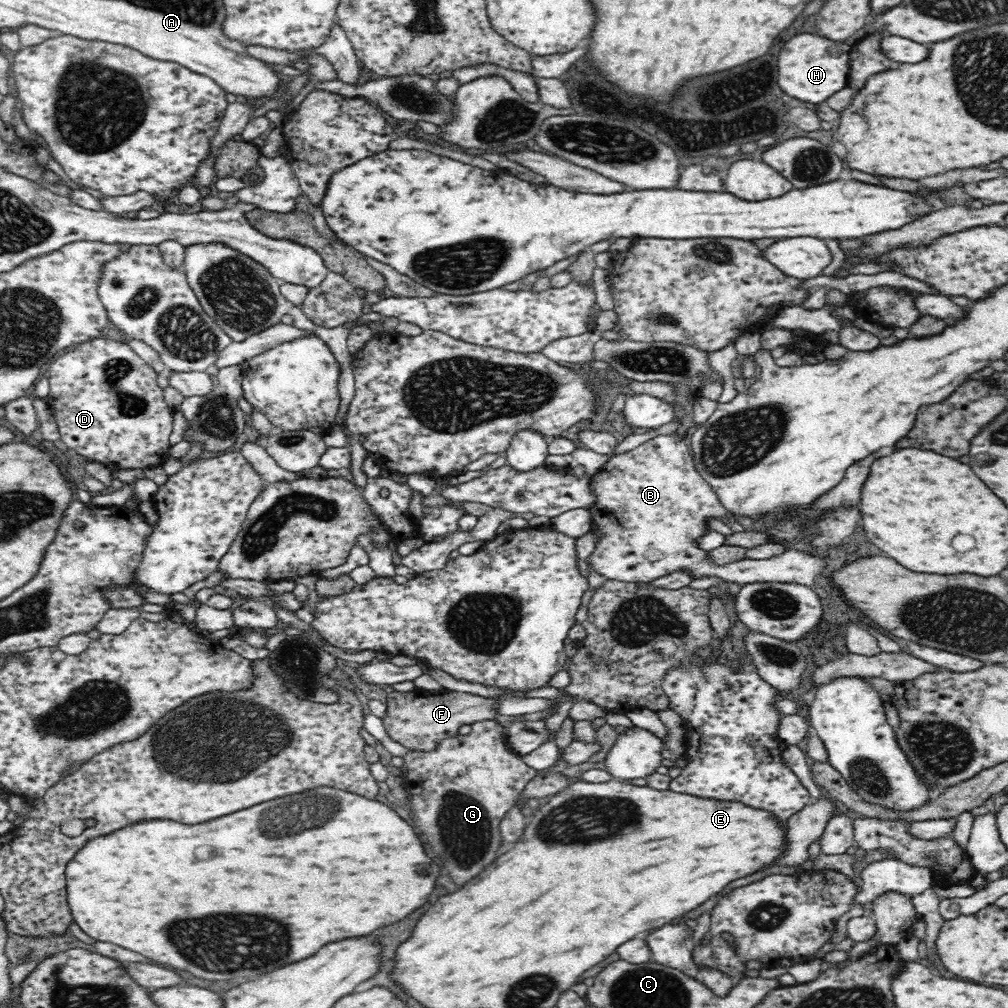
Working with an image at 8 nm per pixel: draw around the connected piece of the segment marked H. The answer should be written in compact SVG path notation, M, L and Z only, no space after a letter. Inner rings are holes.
M796 34L790 38L778 56L778 84L790 98L812 102L824 102L832 94L842 90L848 82L848 56L850 45L835 41L820 34Z

